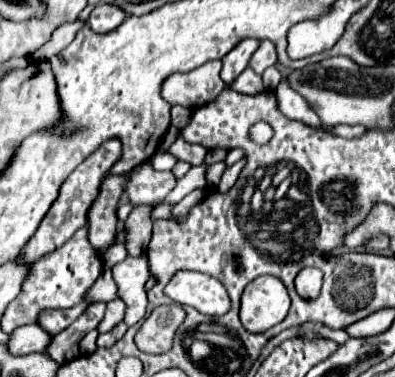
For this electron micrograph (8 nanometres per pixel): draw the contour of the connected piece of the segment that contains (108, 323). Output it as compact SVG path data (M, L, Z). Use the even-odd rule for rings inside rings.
M113 299L107 303L107 311L105 311L105 317L103 321L99 323L99 331L105 333L105 331L111 331L119 321L123 321L123 313L125 313L125 303L121 299Z

